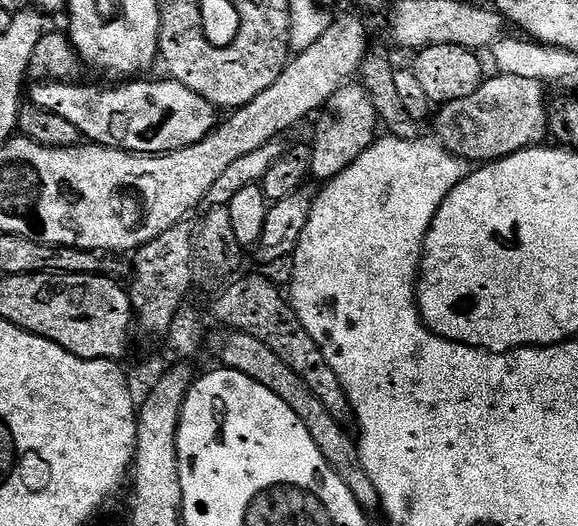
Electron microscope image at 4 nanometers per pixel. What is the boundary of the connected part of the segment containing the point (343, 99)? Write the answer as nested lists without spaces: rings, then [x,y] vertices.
[[[363,83],[346,84],[338,94],[334,94],[330,105],[332,116],[328,116],[316,128],[316,141],[310,144],[312,149],[311,179],[319,182],[333,180],[341,176],[358,157],[377,139],[378,121],[376,111],[370,102]]]

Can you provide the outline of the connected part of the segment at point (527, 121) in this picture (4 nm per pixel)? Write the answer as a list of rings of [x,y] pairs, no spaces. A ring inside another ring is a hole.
[[[496,74],[493,80],[492,77],[485,79],[483,86],[478,90],[474,90],[474,94],[470,94],[470,98],[458,98],[458,102],[443,105],[435,113],[435,116],[437,115],[435,139],[439,140],[449,152],[453,152],[465,162],[501,160],[515,152],[543,145],[549,135],[549,101],[546,96],[544,100],[544,88],[545,85],[534,78],[514,78],[513,76]]]

